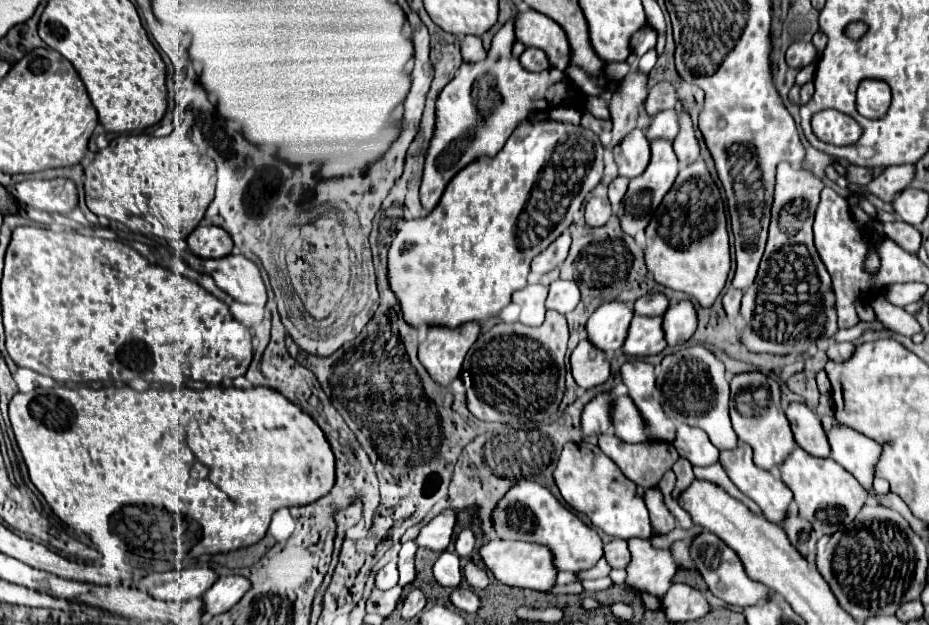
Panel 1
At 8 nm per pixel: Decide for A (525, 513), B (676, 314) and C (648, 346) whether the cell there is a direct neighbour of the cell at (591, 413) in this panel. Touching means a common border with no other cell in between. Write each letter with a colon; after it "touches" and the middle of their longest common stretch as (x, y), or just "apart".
A: apart
B: apart
C: apart

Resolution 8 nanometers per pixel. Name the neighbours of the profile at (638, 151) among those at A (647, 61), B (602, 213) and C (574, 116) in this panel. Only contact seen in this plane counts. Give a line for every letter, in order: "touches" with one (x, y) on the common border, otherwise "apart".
A: apart
B: apart
C: apart

